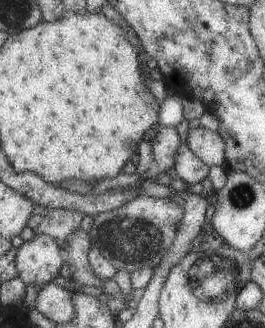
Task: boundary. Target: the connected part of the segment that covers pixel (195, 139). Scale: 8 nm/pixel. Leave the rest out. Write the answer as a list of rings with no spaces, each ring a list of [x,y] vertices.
[[[203,127],[190,130],[186,143],[188,148],[209,167],[226,163],[226,144],[221,134]]]

